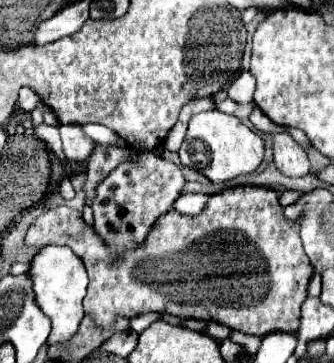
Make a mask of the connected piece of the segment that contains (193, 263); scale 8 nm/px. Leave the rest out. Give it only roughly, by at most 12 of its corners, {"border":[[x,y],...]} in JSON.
{"border":[[268,187],[164,213],[108,265],[60,205],[26,247],[70,245],[102,329],[146,311],[294,333],[312,267]]}

